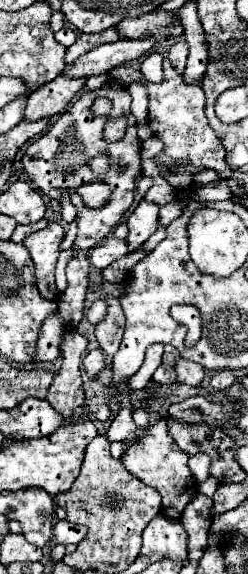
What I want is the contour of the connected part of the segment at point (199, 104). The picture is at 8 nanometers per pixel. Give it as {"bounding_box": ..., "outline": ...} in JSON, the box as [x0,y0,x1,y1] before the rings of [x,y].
{"bounding_box":[111,58,231,179],"outline":[[[168,58],[163,60],[163,71],[165,77],[161,83],[151,83],[145,81],[142,74],[138,74],[138,70],[132,67],[116,67],[111,71],[111,77],[121,85],[130,85],[134,81],[140,81],[147,87],[147,95],[149,95],[149,125],[155,133],[155,137],[159,137],[165,143],[165,155],[173,157],[173,159],[187,159],[191,165],[195,167],[205,167],[205,169],[213,169],[219,173],[219,179],[229,179],[231,177],[231,169],[225,163],[225,147],[221,145],[219,137],[215,135],[215,131],[209,127],[207,117],[205,117],[205,95],[199,83],[195,85],[187,85],[183,81],[183,77],[179,73],[175,73],[175,69],[171,69],[171,63]]]}

